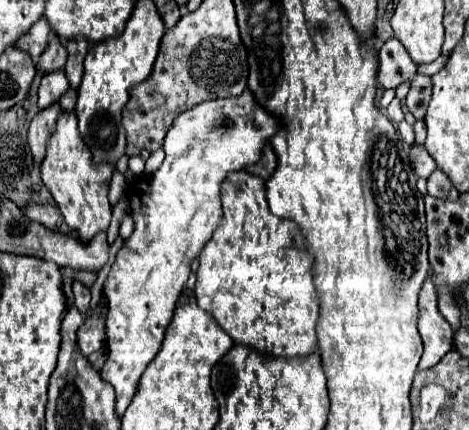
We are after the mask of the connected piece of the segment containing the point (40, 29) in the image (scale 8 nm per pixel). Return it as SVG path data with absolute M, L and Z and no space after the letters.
M39 18L31 28L29 32L25 32L19 40L17 40L17 48L29 52L33 58L39 58L47 46L47 38L49 38L49 32L51 32L51 26L49 22L43 18Z

